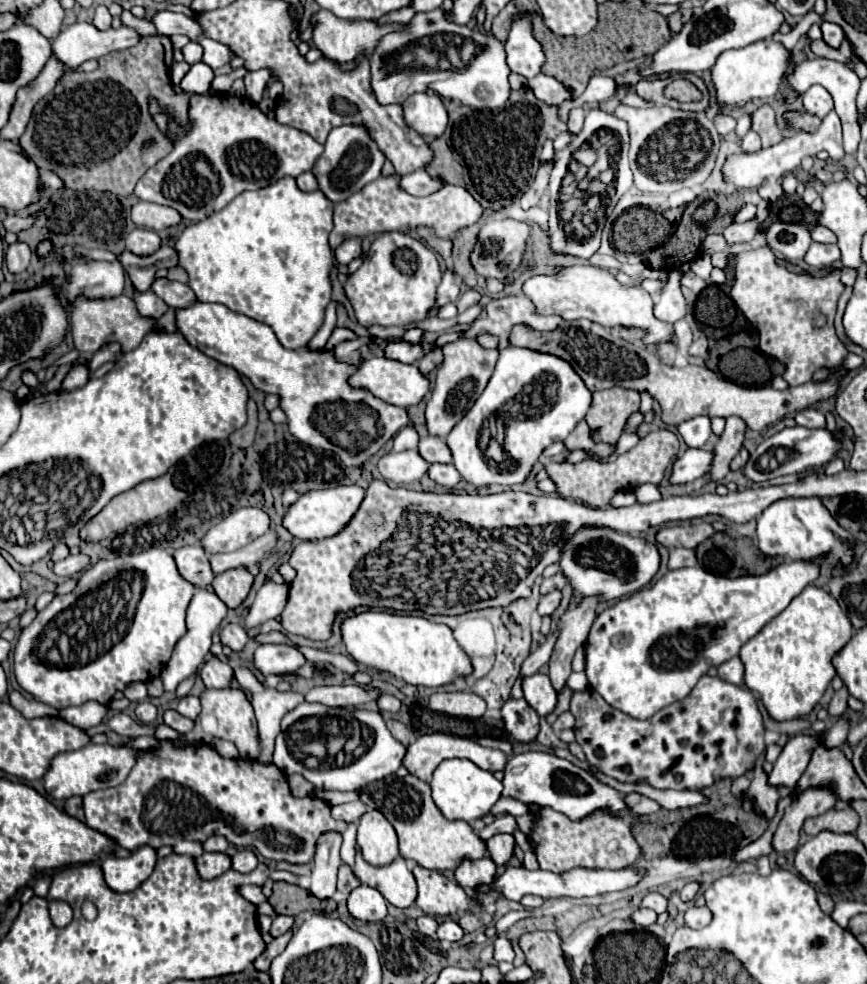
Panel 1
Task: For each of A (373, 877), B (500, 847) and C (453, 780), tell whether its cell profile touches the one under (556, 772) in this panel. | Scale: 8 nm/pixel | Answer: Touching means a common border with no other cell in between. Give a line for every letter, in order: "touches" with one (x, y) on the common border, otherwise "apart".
A: apart
B: apart
C: touches (502, 789)

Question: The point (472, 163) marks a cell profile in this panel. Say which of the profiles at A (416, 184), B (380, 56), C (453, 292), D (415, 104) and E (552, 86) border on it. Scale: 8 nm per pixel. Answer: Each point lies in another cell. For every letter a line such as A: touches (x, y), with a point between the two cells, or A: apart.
A: touches (433, 176)
B: touches (474, 107)
C: touches (457, 273)
D: touches (447, 123)
E: touches (540, 100)

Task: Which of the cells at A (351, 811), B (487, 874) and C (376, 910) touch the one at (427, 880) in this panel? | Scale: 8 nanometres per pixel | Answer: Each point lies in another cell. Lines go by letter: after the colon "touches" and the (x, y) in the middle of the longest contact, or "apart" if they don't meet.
A: apart
B: touches (461, 886)
C: apart

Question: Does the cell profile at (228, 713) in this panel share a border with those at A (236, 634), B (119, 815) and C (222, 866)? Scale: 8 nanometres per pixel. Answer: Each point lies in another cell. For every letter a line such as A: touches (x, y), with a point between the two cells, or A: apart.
A: apart
B: touches (189, 745)
C: apart

